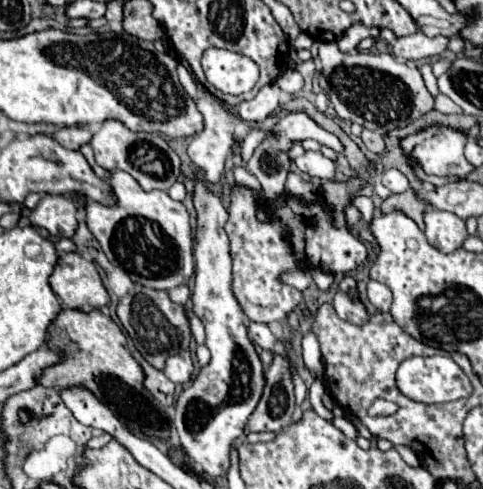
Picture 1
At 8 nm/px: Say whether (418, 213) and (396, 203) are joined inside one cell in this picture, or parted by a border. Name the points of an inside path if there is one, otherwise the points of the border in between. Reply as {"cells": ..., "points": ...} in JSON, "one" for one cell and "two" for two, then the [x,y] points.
{"cells":"one","points":[[407,205]]}

